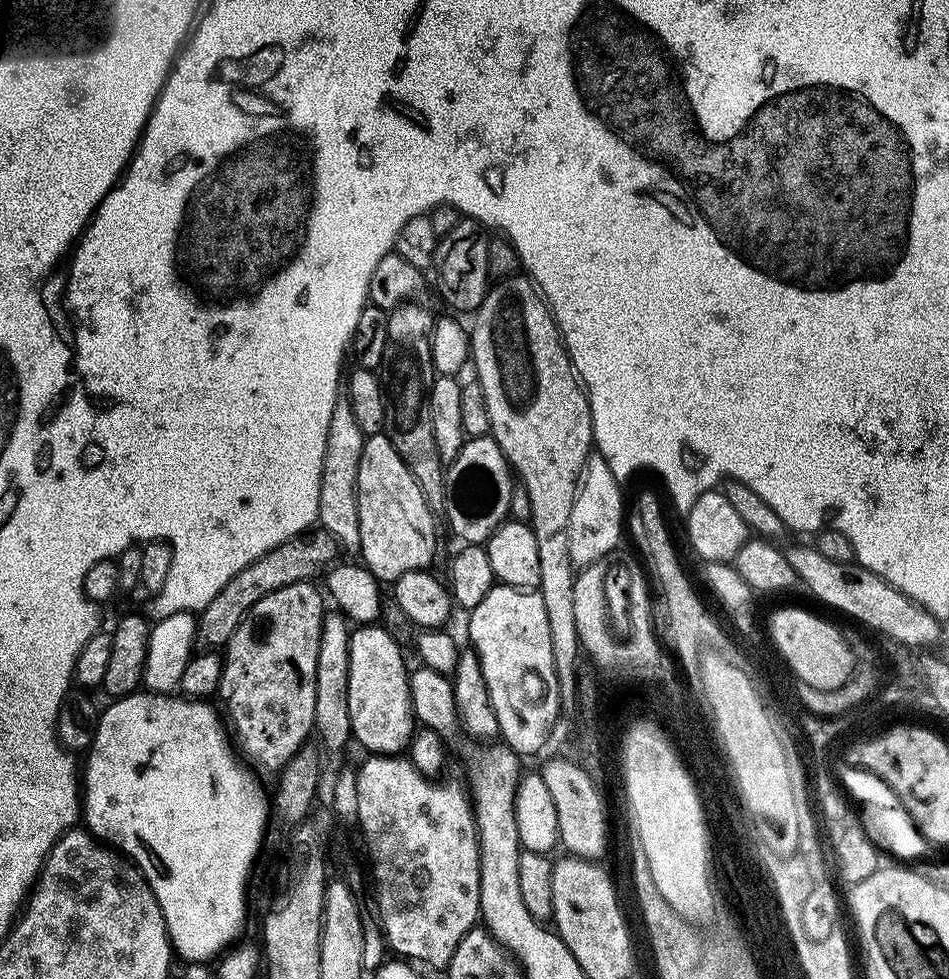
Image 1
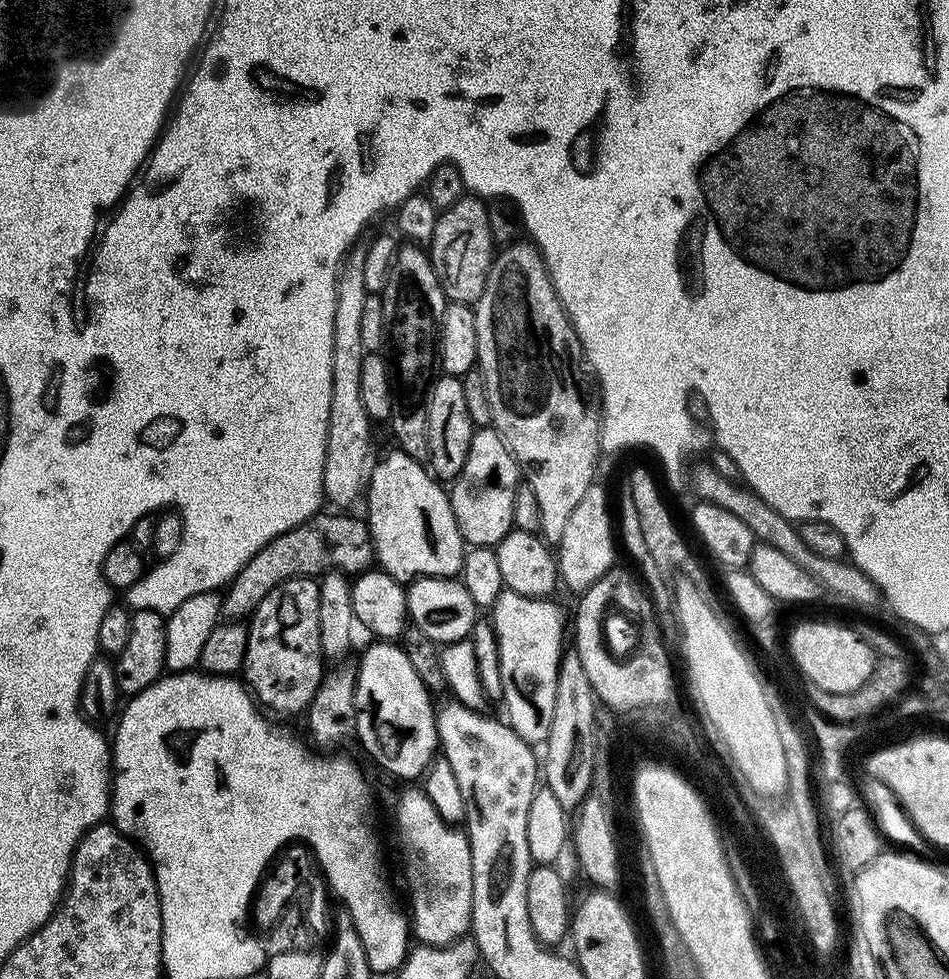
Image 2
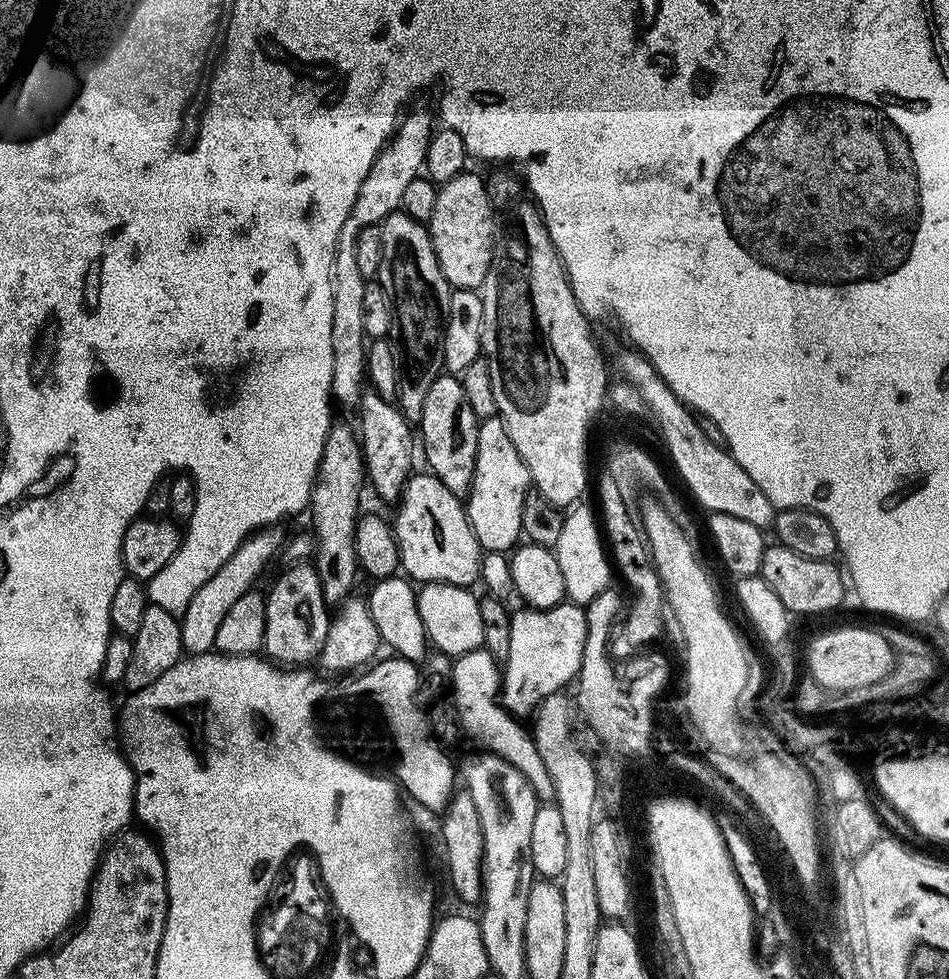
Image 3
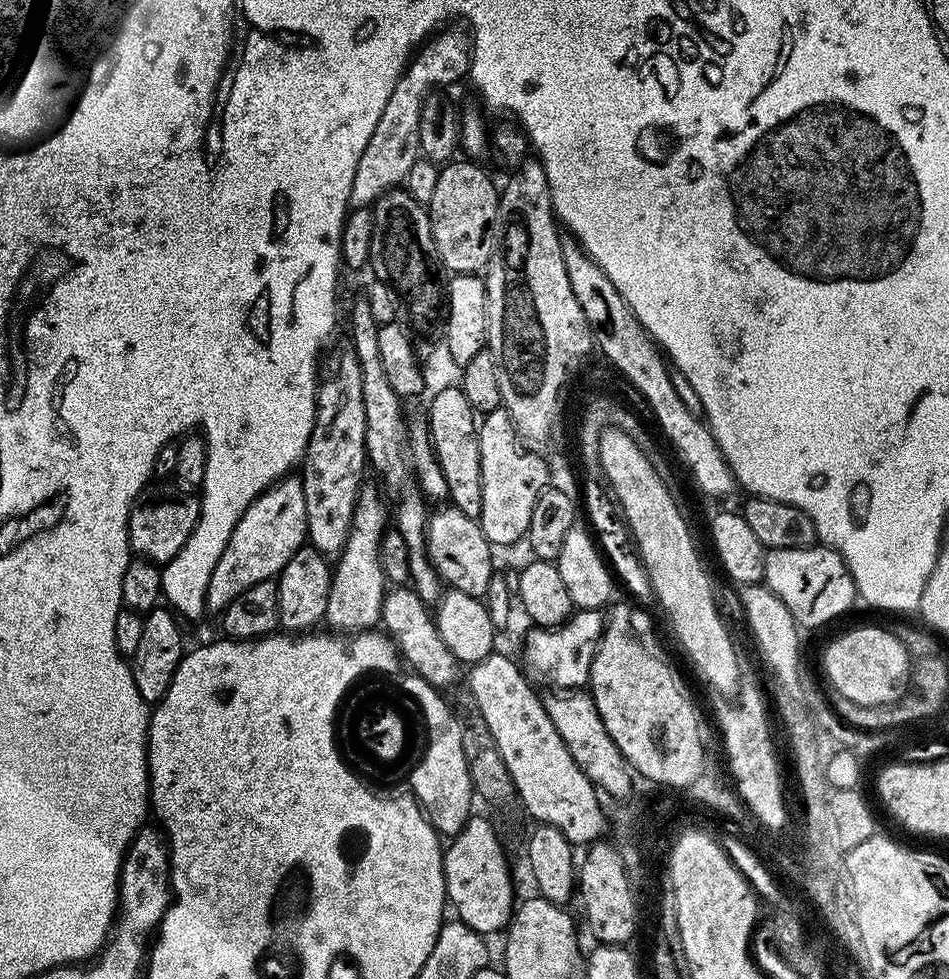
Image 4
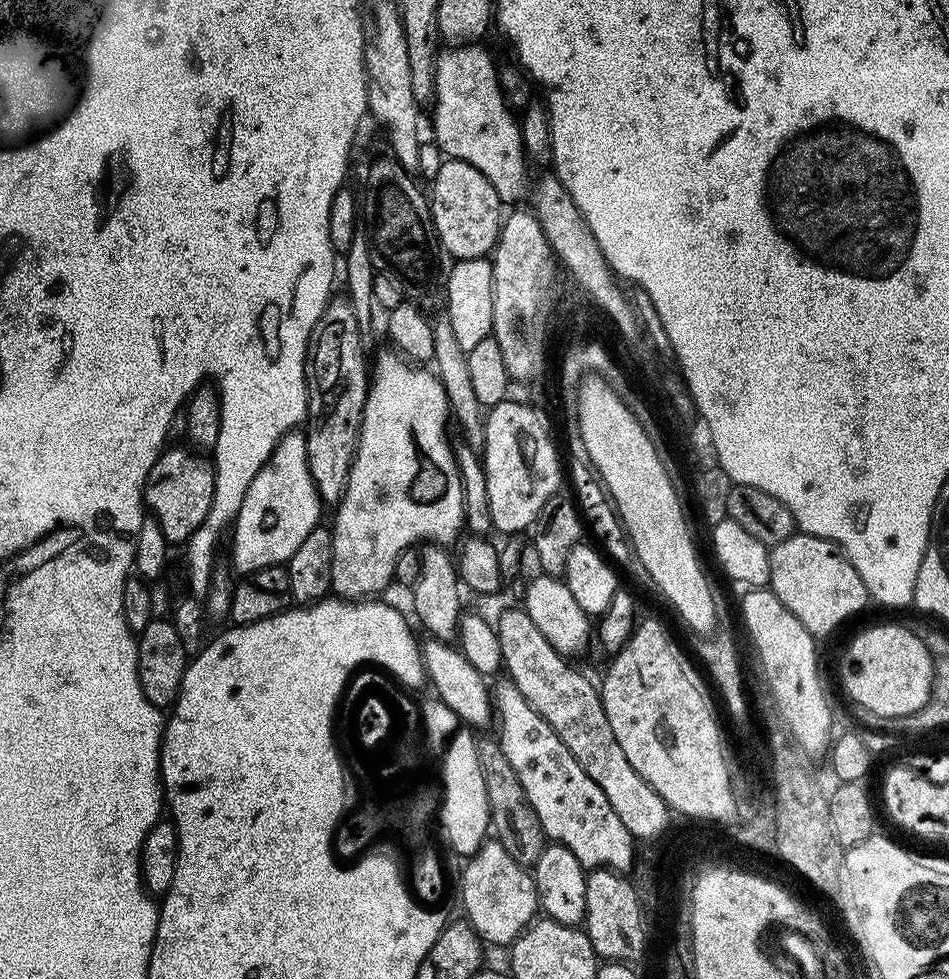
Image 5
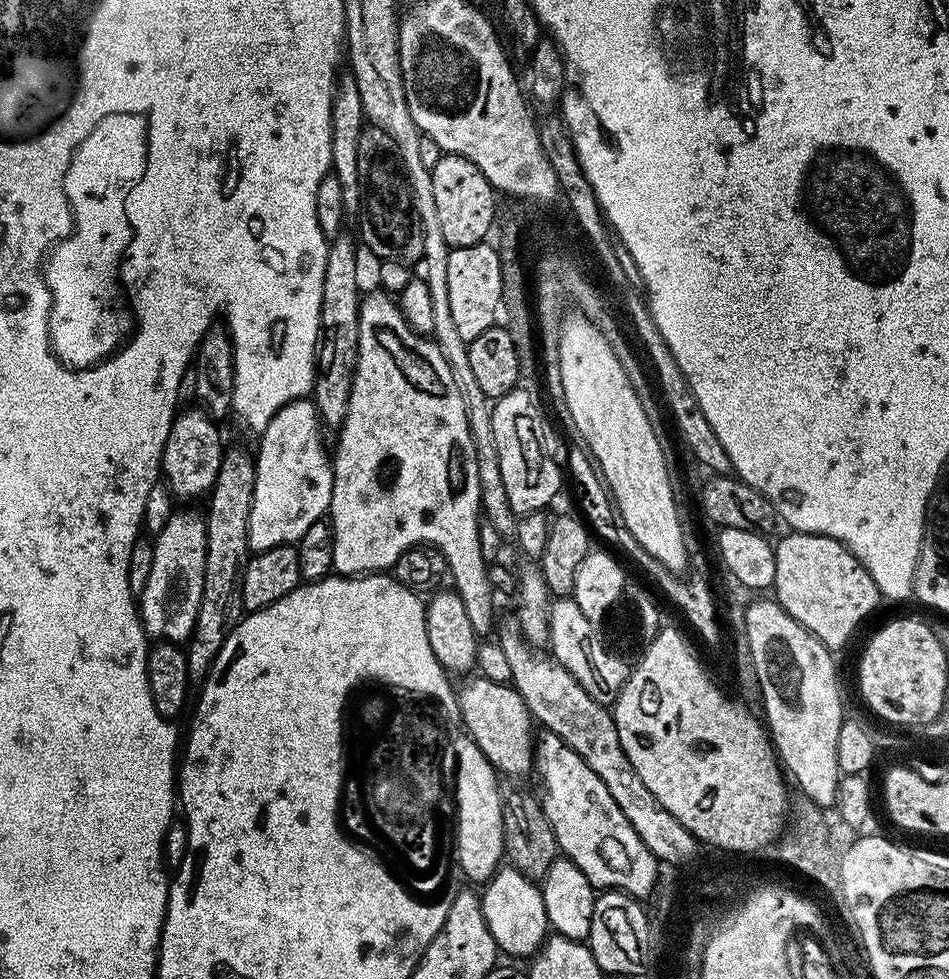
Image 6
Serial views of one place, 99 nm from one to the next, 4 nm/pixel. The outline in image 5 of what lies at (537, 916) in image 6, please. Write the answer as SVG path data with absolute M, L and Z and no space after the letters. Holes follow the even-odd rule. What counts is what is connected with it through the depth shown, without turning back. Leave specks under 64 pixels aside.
M495 838L485 839L479 850L473 856L467 857L465 864L468 865L465 866L464 873L460 876L460 900L464 903L465 912L463 915L472 925L472 929L480 935L481 941L485 945L511 946L538 916L536 881L533 873L525 865L514 862L514 858L510 858L510 854L506 854L500 841Z

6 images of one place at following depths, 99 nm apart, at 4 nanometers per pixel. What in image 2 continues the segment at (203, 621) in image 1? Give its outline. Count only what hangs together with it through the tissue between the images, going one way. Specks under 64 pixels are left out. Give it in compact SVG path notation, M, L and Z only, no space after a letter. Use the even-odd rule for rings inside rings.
M321 510L311 516L306 522L286 530L286 534L278 534L223 589L222 612L229 620L243 621L251 617L256 607L278 586L288 580L297 578L319 578L326 572L333 570L345 574L359 574L367 572L373 567L376 559L374 542L368 529L367 519L352 514L333 514L331 511Z

